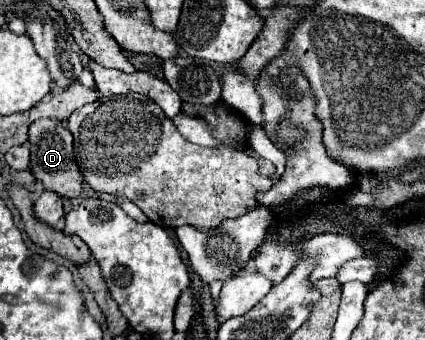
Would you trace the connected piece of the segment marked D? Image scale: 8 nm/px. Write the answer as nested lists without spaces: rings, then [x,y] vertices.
[[[58,118],[36,120],[30,126],[28,142],[30,142],[30,150],[32,150],[30,170],[32,170],[34,178],[42,180],[46,190],[58,192],[60,196],[66,196],[66,198],[78,198],[82,192],[82,174],[80,174],[80,168],[76,168],[72,134],[66,128],[66,124]]]

